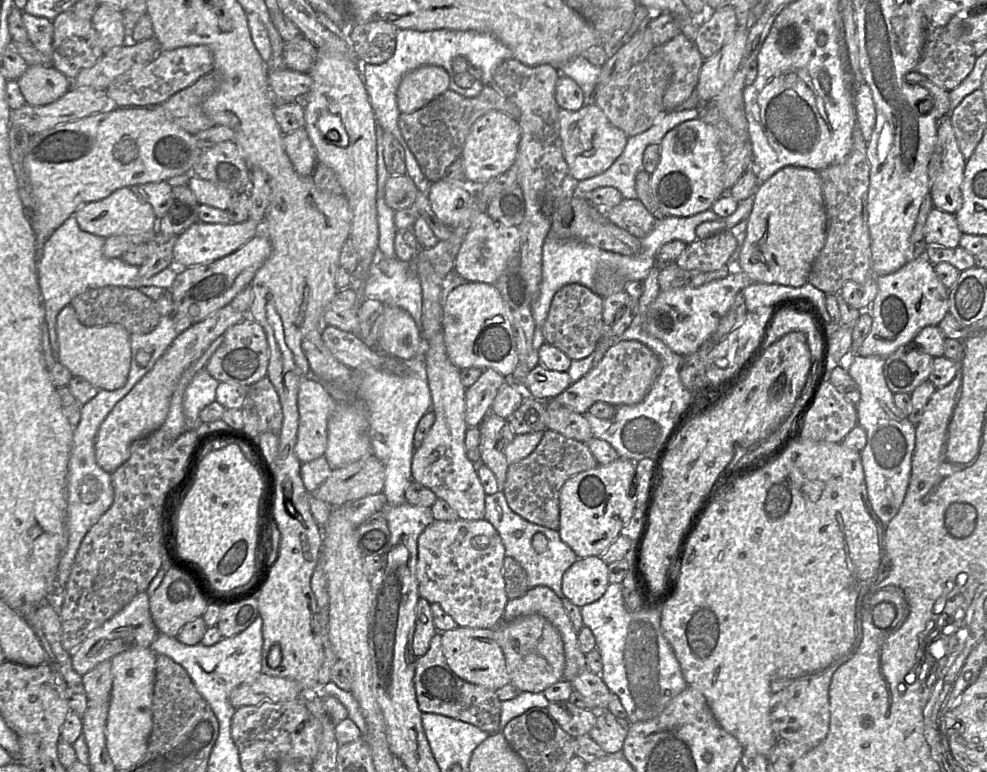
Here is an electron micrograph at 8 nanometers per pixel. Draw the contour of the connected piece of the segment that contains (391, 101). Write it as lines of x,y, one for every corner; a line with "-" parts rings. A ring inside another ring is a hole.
397,29
396,47
390,59
382,64
363,63
363,78
369,99
378,125
393,135
400,143
406,165
406,174
414,181
419,192
427,193
430,182
423,174
415,156
404,141
398,126
400,110
397,104
397,90
402,78
409,72
422,66
439,66
445,69
450,77
449,89
466,97
474,98
483,90
484,85
491,85
495,69
504,60
512,58
511,50
495,36
476,31
457,31
436,29
431,31
416,31
411,29
-
457,56
464,57
469,63
478,66
482,71
481,80
476,80
469,88
456,84
452,62

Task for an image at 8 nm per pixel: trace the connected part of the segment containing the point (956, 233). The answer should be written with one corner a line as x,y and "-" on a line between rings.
935,207
930,211
924,228
924,242
927,245
956,248
959,246
962,234
954,214

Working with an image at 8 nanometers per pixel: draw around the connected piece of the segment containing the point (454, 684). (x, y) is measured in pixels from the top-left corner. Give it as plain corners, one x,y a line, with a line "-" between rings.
435,633
428,651
416,659
414,687
419,709
422,713
440,714
470,723
489,735
498,732
502,702
494,690
467,682
452,672
442,652
441,633

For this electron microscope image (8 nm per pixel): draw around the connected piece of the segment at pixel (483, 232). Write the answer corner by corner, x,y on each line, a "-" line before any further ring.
486,211
477,213
456,255
454,272
466,281
494,285
511,259
519,254
519,250
520,235
517,226
493,220

